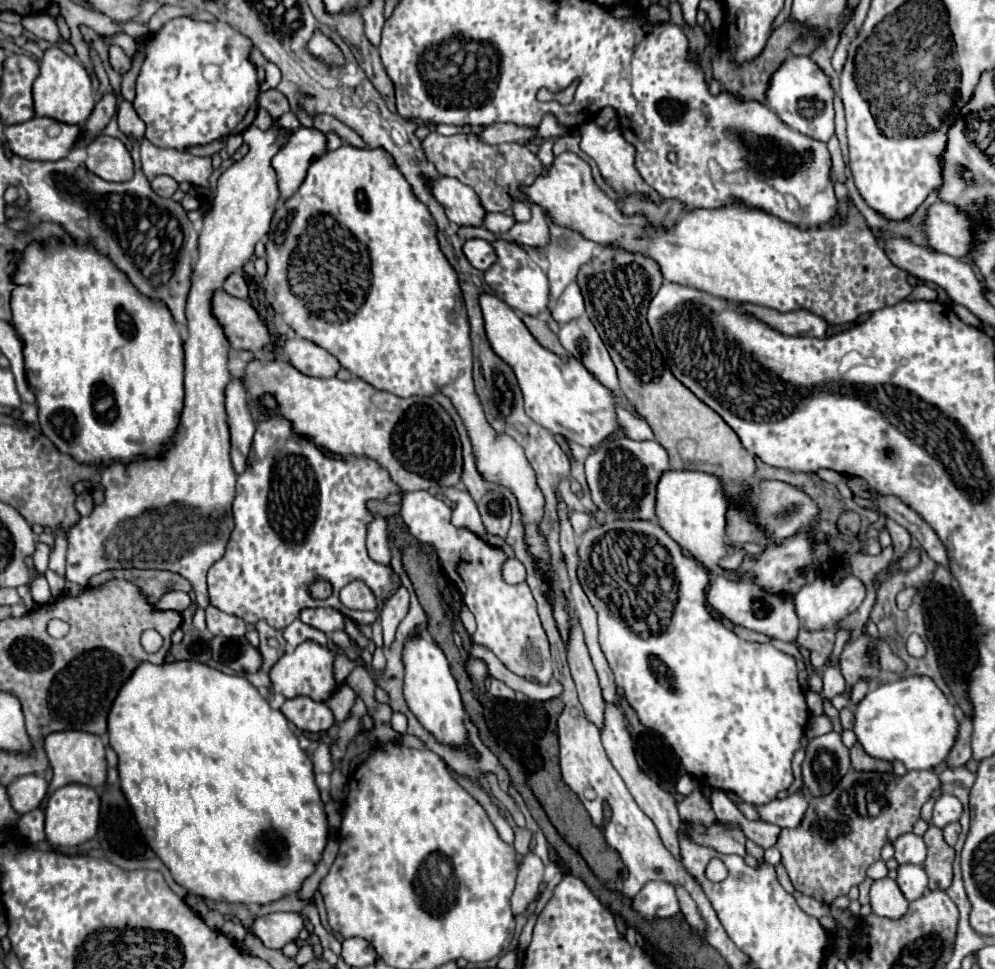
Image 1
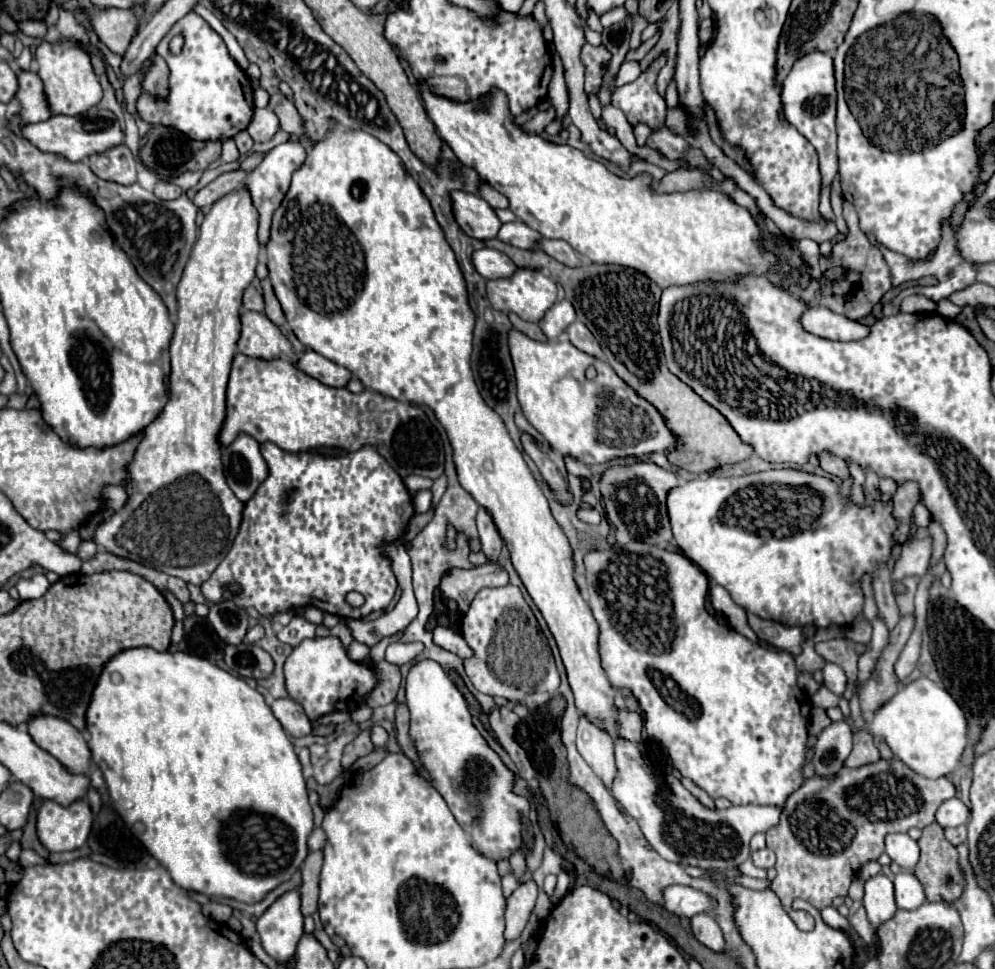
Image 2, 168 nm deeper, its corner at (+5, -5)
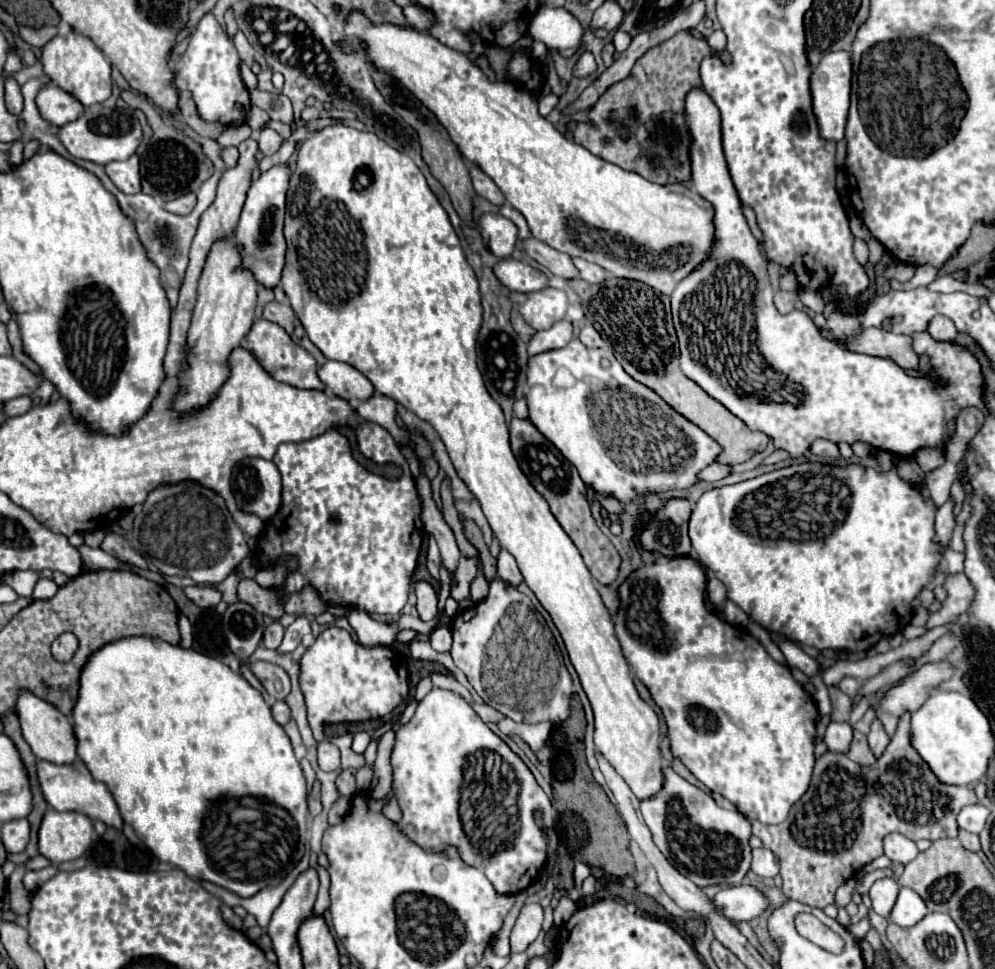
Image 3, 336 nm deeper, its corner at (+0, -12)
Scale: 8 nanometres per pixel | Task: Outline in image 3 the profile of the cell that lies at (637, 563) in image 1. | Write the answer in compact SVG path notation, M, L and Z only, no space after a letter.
M677 556L667 562L653 562L653 564L643 564L635 572L631 572L625 582L617 588L619 594L619 610L611 618L615 624L615 634L619 638L621 650L625 660L629 662L633 676L637 676L653 696L655 704L661 708L665 722L667 722L667 738L671 744L671 754L681 760L691 774L703 782L709 790L715 794L721 794L727 798L743 816L749 820L759 820L763 824L781 824L785 816L789 814L789 808L807 792L809 782L811 782L811 772L815 764L813 748L815 748L815 718L817 718L817 706L813 698L803 690L803 686L791 676L789 666L775 662L765 648L743 628L735 628L723 620L719 620L715 614L707 610L707 620L705 620L705 570L701 564L689 556Z

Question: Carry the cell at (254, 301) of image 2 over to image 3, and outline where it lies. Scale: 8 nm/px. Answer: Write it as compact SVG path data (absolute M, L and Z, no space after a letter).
M275 300L269 302L269 304L263 308L263 318L265 318L265 320L271 320L271 322L275 322L275 324L279 324L279 326L283 326L289 334L293 332L293 326L295 326L295 322L297 322L293 310L291 310L289 306L285 306L285 304L275 302Z

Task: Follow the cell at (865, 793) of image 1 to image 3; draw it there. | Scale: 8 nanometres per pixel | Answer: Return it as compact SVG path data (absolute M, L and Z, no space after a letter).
M909 712L901 716L897 724L897 732L891 738L885 754L877 760L875 768L859 766L853 760L849 760L845 754L825 752L815 762L809 790L801 796L799 802L793 804L785 822L775 826L767 826L757 820L753 822L753 834L759 836L763 846L769 848L773 854L777 854L781 862L781 878L783 878L781 890L787 898L793 898L797 902L815 908L825 908L829 904L835 904L835 890L857 870L861 870L865 864L869 864L871 860L883 854L883 838L891 832L899 832L909 840L921 840L921 838L937 840L937 838L957 836L959 830L955 824L955 816L963 806L975 804L977 796L967 786L949 786L949 790L941 786L941 782L933 776L929 766L919 758L919 754L911 746L909 716L911 716Z

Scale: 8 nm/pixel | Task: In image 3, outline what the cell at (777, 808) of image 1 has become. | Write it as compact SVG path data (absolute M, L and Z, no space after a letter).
M663 768L663 776L665 776L665 784L661 786L661 792L657 792L657 796L651 796L649 800L641 800L643 820L649 826L653 834L653 842L657 844L661 854L669 860L669 864L673 864L673 868L677 868L697 886L739 884L751 866L751 846L749 846L751 822L741 812L719 808L711 796L707 796L697 786L685 782L679 774L673 772L673 768Z

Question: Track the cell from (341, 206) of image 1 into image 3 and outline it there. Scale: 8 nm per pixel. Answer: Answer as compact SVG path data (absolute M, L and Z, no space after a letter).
M343 124L327 126L327 128L319 130L317 134L313 134L311 138L307 138L303 142L301 150L299 150L297 166L293 170L293 176L291 176L291 182L289 182L289 190L287 190L285 240L287 240L287 254L285 254L285 268L283 268L283 274L281 274L281 286L283 286L283 290L285 290L285 294L287 294L289 302L291 302L291 308L295 312L295 316L303 324L309 340L323 352L323 356L327 360L337 360L337 362L351 364L353 368L357 368L361 374L365 374L371 380L375 392L379 392L379 394L383 394L387 398L393 398L397 404L401 404L407 410L415 412L421 420L427 420L437 430L437 434L445 442L445 448L447 448L447 452L451 456L451 462L453 462L459 478L467 484L467 488L471 490L475 500L481 504L483 514L485 514L493 534L497 536L499 544L509 554L513 554L513 558L517 560L517 566L519 566L519 570L523 574L525 584L537 596L541 606L551 614L551 620L557 626L557 630L559 630L559 634L561 634L561 638L565 642L569 660L571 660L573 668L577 670L581 686L583 686L583 690L585 690L585 694L587 694L587 698L591 702L593 718L595 718L595 734L593 734L593 738L595 738L597 750L613 764L617 774L629 784L629 788L633 790L633 794L639 800L645 800L645 798L653 796L661 788L661 782L663 782L661 768L665 764L663 758L661 758L661 752L659 752L659 740L661 740L659 738L659 718L653 712L653 708L647 706L639 698L639 694L637 694L637 690L633 686L633 680L629 676L627 660L621 654L621 646L619 646L619 640L615 636L615 630L613 630L611 616L609 616L607 608L601 602L601 596L599 596L599 592L595 588L593 576L591 576L589 568L585 566L577 546L567 536L567 532L561 528L557 518L551 514L547 500L533 488L533 484L529 484L529 478L521 472L521 468L519 468L519 464L517 464L517 460L513 456L513 450L511 450L511 444L509 444L509 428L507 428L507 422L503 418L503 412L501 412L499 404L489 396L489 392L487 392L487 388L483 384L483 376L481 376L481 372L477 368L475 344L477 344L477 334L479 334L479 328L481 328L481 314L483 314L483 310L481 310L481 294L479 294L479 286L477 286L477 276L475 276L473 268L467 264L465 254L461 250L461 244L459 244L459 238L457 238L457 234L455 234L455 230L453 230L453 226L449 222L449 216L443 210L443 206L439 204L439 200L435 198L435 194L429 190L429 186L425 182L425 176L421 174L421 170L413 164L413 160L409 156L397 152L387 142L379 140L375 134L361 132L361 130L355 130L355 128L347 128Z

